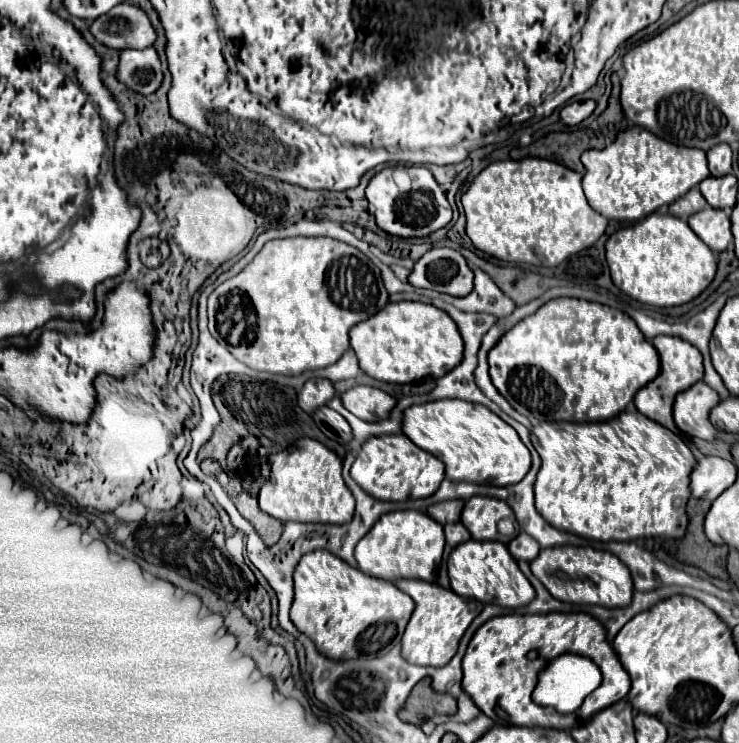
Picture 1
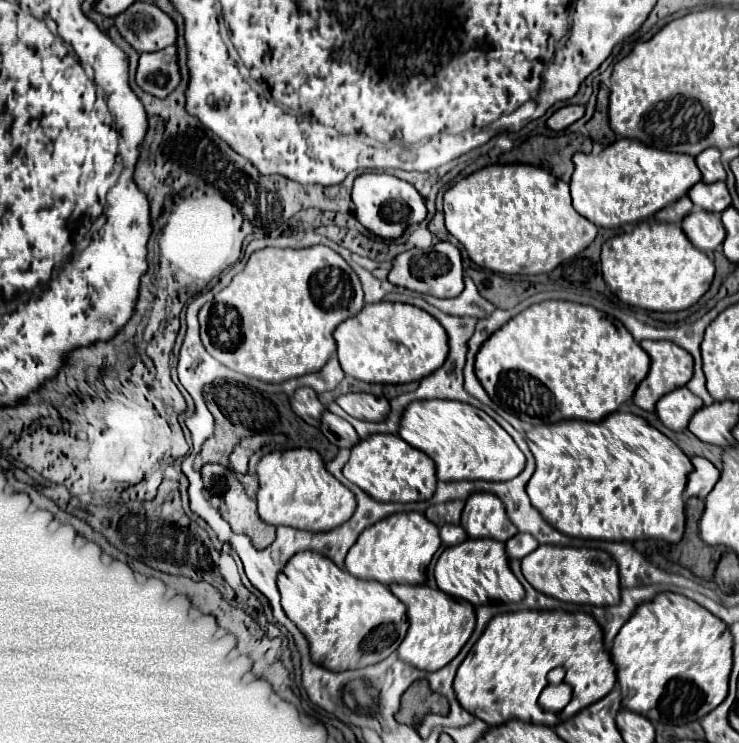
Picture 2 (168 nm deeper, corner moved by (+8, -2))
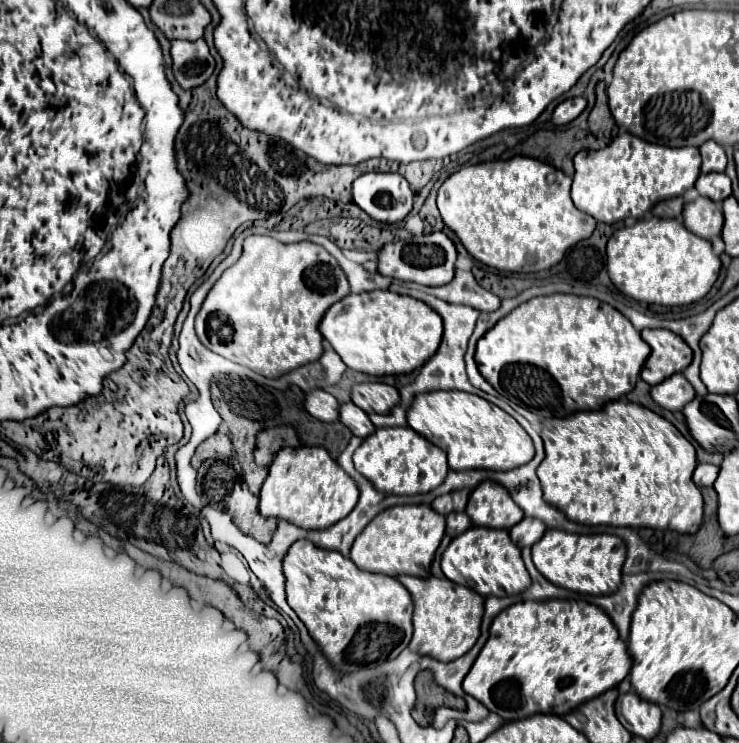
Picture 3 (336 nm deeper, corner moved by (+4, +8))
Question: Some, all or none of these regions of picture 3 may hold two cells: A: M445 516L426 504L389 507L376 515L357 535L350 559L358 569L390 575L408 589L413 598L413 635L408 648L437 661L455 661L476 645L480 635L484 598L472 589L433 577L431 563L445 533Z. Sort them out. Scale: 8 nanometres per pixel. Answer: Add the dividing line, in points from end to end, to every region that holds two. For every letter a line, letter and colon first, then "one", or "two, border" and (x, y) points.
A: two, border (431, 576), (421, 577), (400, 574), (395, 577)

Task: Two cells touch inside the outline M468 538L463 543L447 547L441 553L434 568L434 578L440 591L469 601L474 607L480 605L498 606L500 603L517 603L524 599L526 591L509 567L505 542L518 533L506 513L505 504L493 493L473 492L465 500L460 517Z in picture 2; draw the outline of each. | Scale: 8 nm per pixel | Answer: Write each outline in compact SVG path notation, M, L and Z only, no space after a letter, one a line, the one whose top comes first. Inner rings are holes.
M473 492L465 500L460 524L468 538L472 539L488 538L506 542L518 533L501 498L488 492Z
M467 538L463 543L447 547L441 553L434 568L434 578L440 591L456 599L469 601L474 607L517 603L524 599L526 591L511 571L509 561L505 542L488 538Z

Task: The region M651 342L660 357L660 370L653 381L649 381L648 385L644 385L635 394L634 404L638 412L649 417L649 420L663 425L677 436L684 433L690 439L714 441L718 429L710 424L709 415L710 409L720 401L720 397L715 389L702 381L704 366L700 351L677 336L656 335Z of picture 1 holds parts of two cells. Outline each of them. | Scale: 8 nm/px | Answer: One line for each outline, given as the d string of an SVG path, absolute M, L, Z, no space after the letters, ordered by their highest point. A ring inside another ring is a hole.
M656 335L651 342L654 349L657 349L658 357L660 357L660 370L653 381L649 381L648 385L644 385L642 389L638 390L634 397L634 404L638 412L641 412L645 417L649 417L649 420L656 421L677 436L681 436L672 414L675 397L677 393L688 389L697 381L702 381L704 377L702 355L697 348L681 337Z
M697 381L689 387L677 393L673 405L673 420L678 425L681 433L704 441L714 441L718 429L710 424L710 409L720 401L715 389Z

